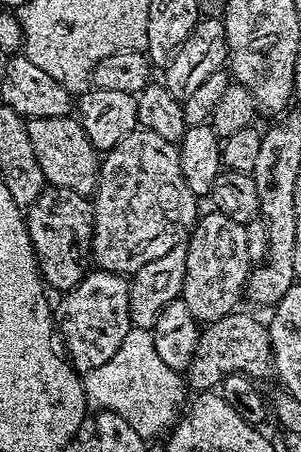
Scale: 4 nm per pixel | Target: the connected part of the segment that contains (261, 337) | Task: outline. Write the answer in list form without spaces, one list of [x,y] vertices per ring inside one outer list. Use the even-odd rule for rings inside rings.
[[[232,313],[221,317],[215,323],[208,323],[202,328],[199,344],[187,365],[185,383],[195,393],[207,393],[211,387],[228,375],[240,373],[251,376],[254,380],[272,378],[273,364],[271,361],[271,332],[263,327],[251,315]]]

